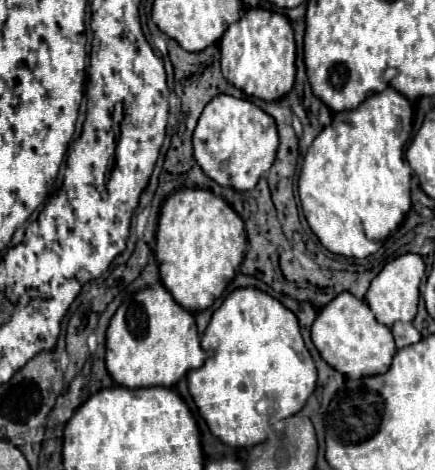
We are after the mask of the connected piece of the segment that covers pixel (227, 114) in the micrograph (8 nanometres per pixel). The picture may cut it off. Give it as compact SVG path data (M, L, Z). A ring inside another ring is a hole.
M227 94L215 96L205 106L193 132L193 156L203 172L217 184L241 192L257 186L261 174L271 168L277 148L279 136L275 130L275 120L253 102Z

